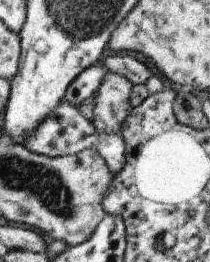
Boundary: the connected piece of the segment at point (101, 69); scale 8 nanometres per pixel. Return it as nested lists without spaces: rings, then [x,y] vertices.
[[[104,65],[91,66],[70,83],[64,100],[71,105],[79,107],[84,102],[92,100],[102,81],[105,79],[107,68]]]

